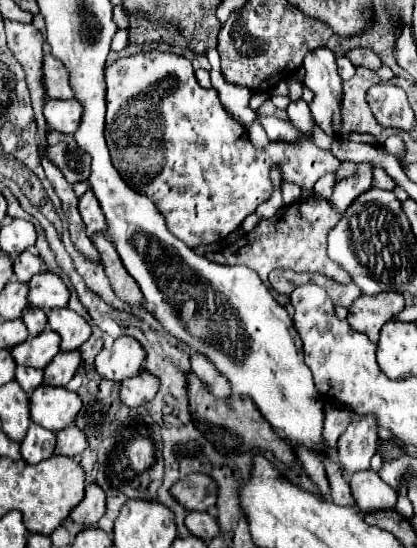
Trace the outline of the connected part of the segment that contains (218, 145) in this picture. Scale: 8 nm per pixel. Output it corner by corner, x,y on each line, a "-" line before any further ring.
152,51
152,53
138,53
138,55
132,55
132,57
122,57
118,61
114,61
112,65
106,67
106,101
108,101
108,113
106,113
106,141
108,141
108,149
110,149
110,157
112,157
112,163
114,167
118,169
118,173
122,175
122,179
134,187
136,191
140,193
146,193
154,203
156,207
160,209
160,213
164,215
166,223
168,223
168,229
180,239
184,241
188,247
198,247
198,245
212,245
216,241
222,241
226,239
232,231
236,231
242,221
256,211
256,207
260,203
264,203
270,193
272,193
272,183
270,183
270,167
272,165
280,165
280,171
282,171
282,177
286,181
292,181
292,183
298,183
302,189
312,189
314,183
318,181
318,177
322,177
324,173
330,173
330,171
336,171
340,161
334,159
332,153
328,151
322,151
318,149
314,143
300,143
300,145
294,145
294,143
270,143
266,149
256,149
250,139
248,139
248,131
238,123
234,121
228,111
222,107
220,99
218,99
218,91
216,89
202,89
194,77
194,69
190,65
190,61
186,61
184,57
178,57
178,55
170,55
170,53
158,53
158,51

